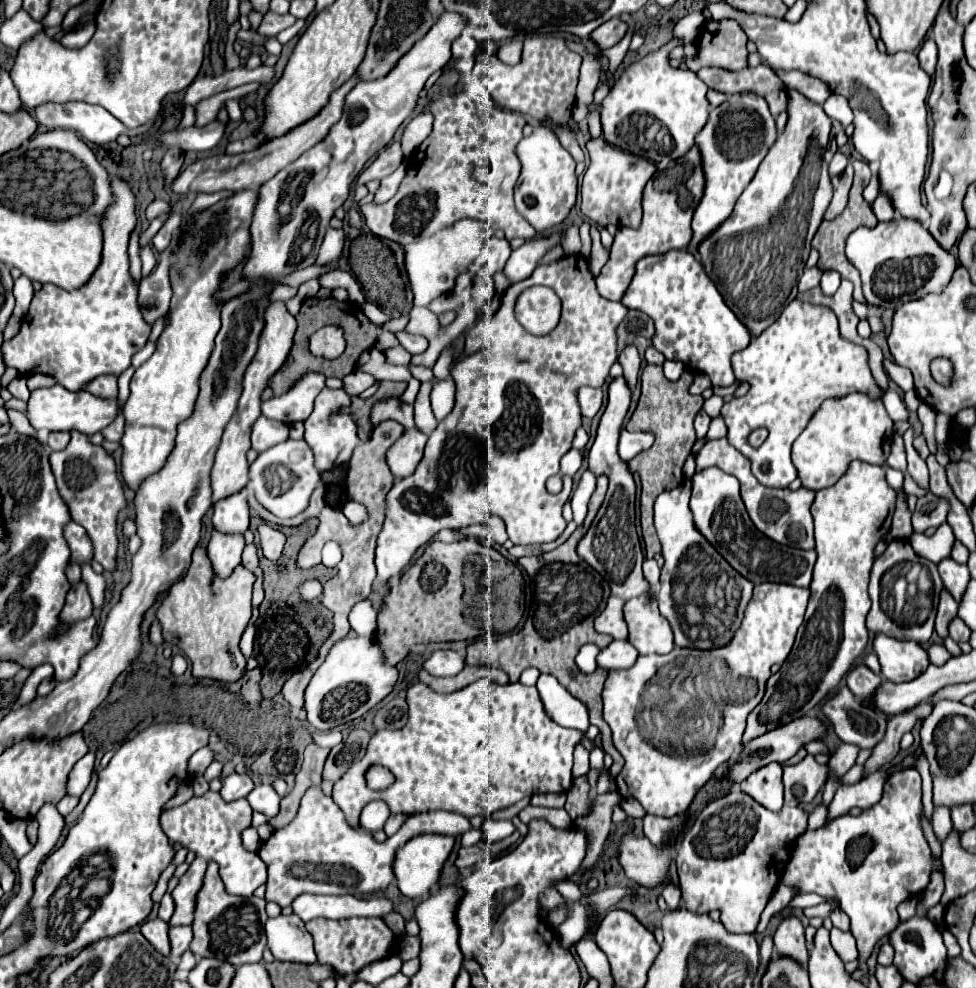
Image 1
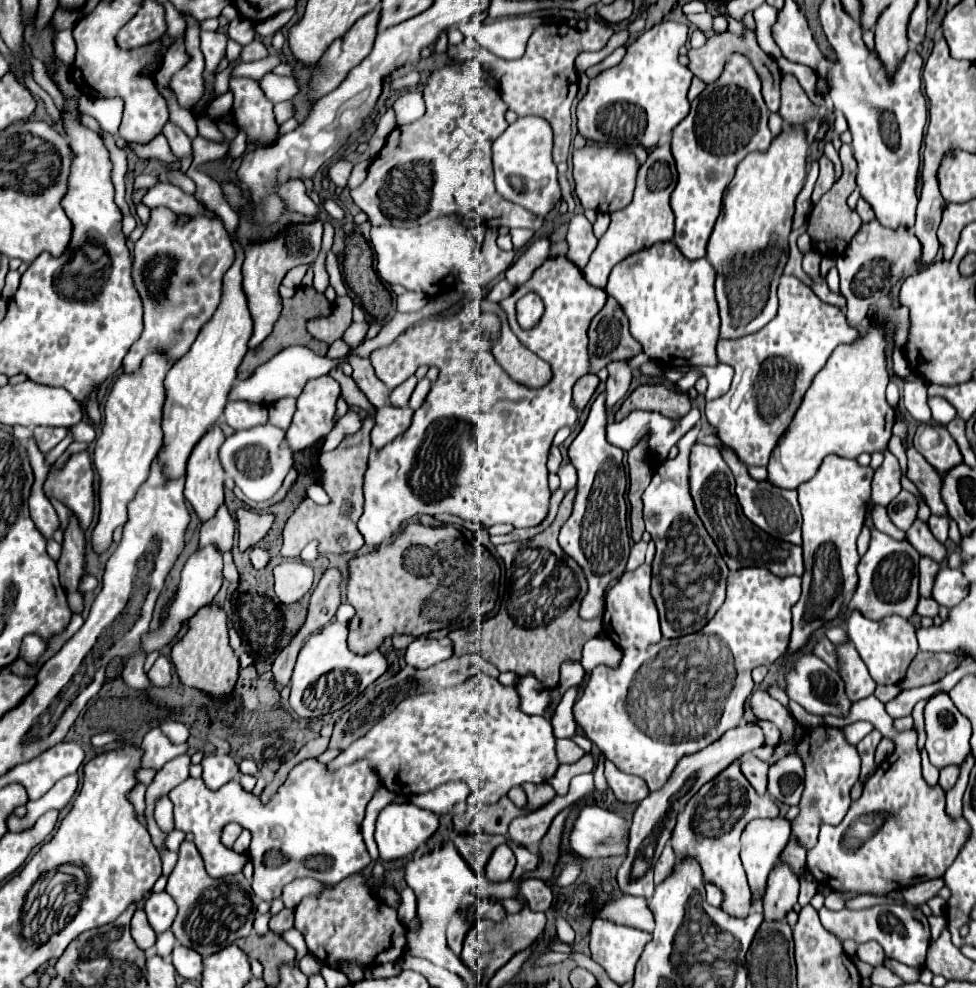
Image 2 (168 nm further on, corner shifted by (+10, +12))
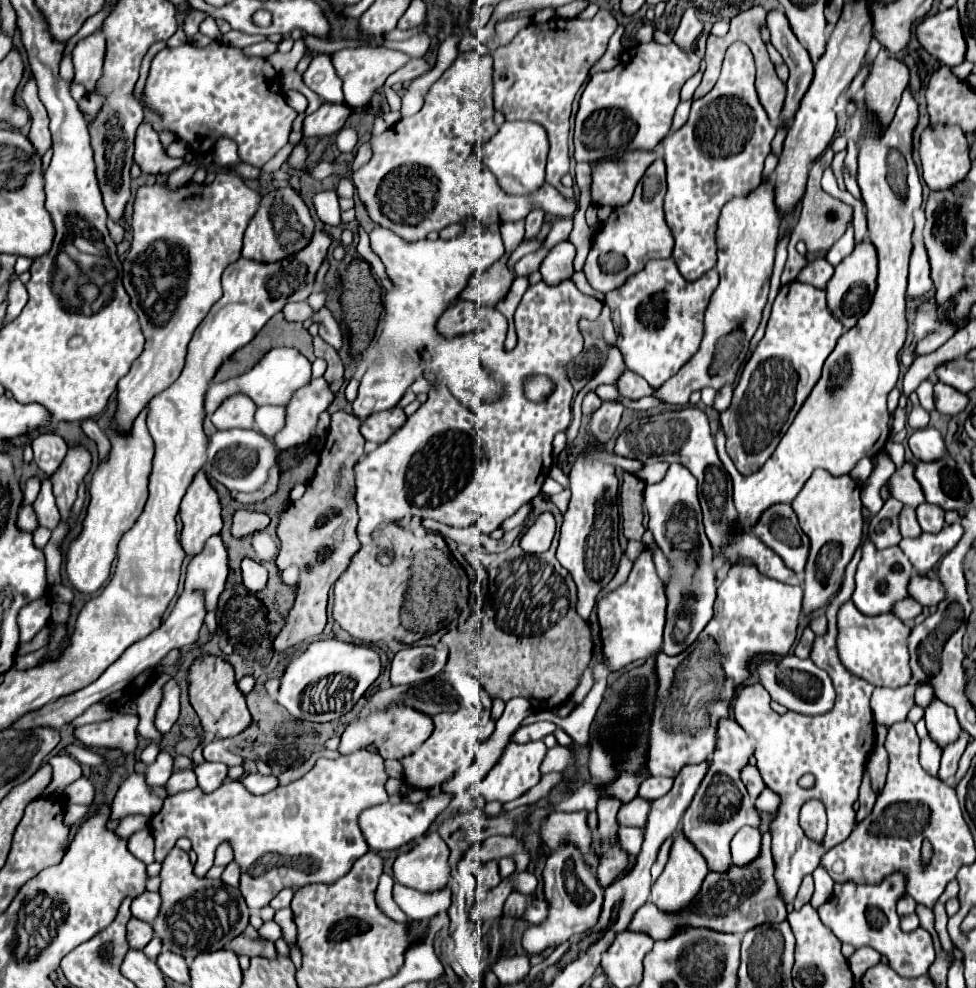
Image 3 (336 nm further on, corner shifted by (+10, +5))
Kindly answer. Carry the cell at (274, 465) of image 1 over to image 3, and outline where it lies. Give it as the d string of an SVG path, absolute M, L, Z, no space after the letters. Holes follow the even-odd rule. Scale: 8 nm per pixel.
M228 429L216 431L208 437L208 463L210 463L210 477L218 483L228 487L230 491L256 491L268 475L268 469L278 463L278 449L270 443L262 433L250 429Z

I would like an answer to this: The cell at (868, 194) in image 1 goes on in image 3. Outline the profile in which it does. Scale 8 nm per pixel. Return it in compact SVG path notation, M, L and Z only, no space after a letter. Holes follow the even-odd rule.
M848 225L844 237L830 249L830 253L826 253L826 259L832 263L832 265L838 265L844 257L848 257L854 249L854 231L852 231L852 225Z

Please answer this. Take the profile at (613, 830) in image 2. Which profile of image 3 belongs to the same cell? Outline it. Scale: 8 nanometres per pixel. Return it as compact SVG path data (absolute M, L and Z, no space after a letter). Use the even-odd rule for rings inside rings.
M550 813L540 825L540 839L556 849L562 843L572 843L576 847L590 847L592 833L586 825L586 813Z

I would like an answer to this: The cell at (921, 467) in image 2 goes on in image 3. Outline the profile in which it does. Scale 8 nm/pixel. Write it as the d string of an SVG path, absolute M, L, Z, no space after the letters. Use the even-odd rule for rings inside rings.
M904 463L902 467L898 467L886 485L888 485L890 497L902 501L908 507L918 507L920 503L926 501L920 483L914 479L910 463Z

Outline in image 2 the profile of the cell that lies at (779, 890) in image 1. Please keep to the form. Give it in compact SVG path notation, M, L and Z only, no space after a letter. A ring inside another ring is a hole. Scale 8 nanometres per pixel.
M790 840L780 854L780 862L790 864L790 868L794 868L794 874L802 876L804 866L806 866L806 848L798 846L796 840Z

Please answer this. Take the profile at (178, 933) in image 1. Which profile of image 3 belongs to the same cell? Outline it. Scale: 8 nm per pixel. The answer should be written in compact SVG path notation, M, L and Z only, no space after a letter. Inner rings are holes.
M144 891L142 895L134 897L130 909L132 909L132 915L146 921L146 923L152 923L158 915L158 907L160 907L160 895L158 893L150 893L150 891Z

